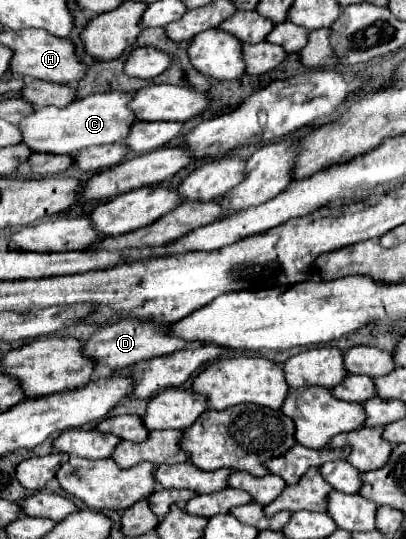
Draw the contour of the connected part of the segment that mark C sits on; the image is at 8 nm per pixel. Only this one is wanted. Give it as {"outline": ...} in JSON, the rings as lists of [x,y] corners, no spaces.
{"outline":[[[103,92],[91,94],[87,98],[79,98],[65,108],[57,106],[41,106],[35,108],[29,116],[23,116],[19,128],[23,134],[23,144],[31,148],[31,152],[45,152],[45,154],[69,154],[91,146],[102,146],[121,142],[135,122],[135,114],[127,108],[131,100],[131,92]]]}

